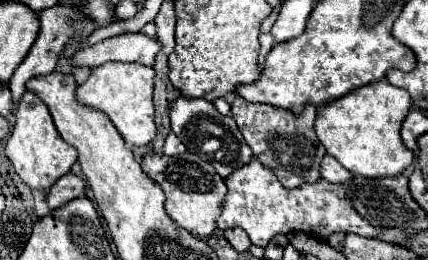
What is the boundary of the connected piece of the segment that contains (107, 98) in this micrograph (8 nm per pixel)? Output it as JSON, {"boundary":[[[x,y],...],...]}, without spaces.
{"boundary":[[[105,63],[91,71],[89,79],[79,85],[77,99],[91,109],[109,115],[121,137],[129,145],[147,145],[155,139],[155,109],[153,109],[153,67],[139,63]]]}

